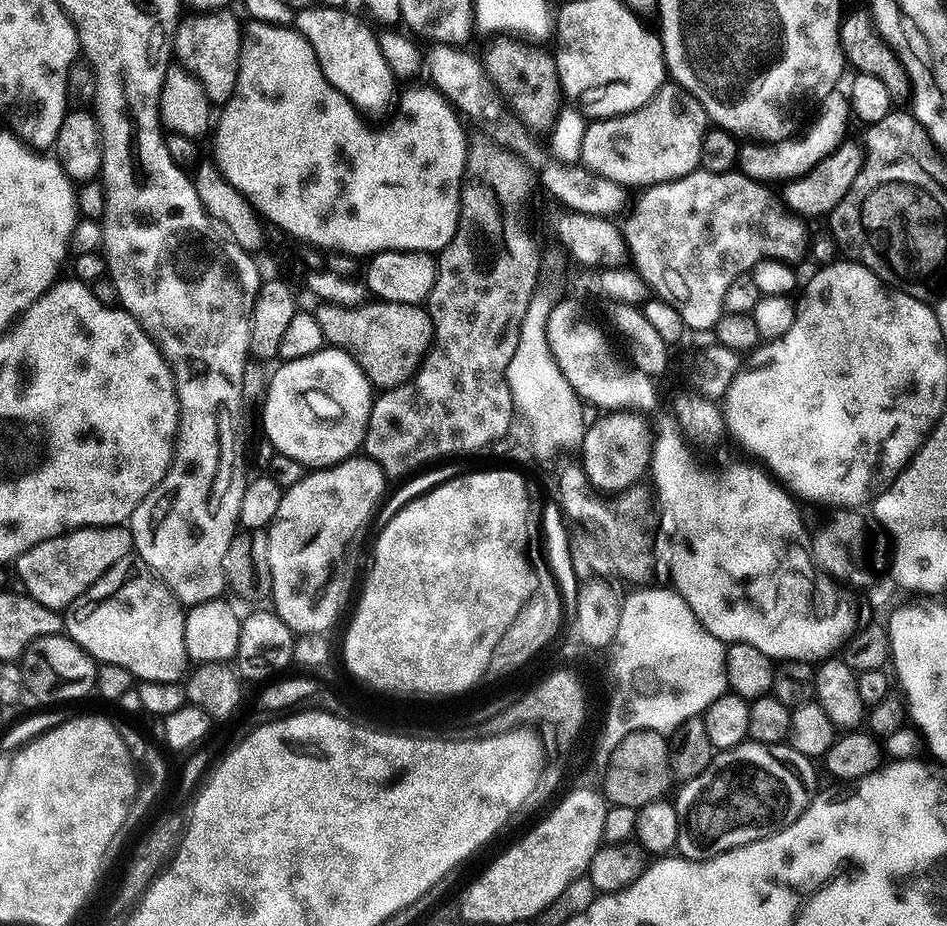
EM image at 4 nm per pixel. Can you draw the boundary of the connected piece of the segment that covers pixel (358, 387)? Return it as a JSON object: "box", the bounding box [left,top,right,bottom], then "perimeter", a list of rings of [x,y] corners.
{"box":[262,346,374,469],"perimeter":[[[325,346],[306,358],[285,360],[277,372],[271,373],[268,389],[262,401],[264,436],[276,452],[286,454],[309,469],[328,468],[357,455],[361,451],[374,399],[374,386],[364,371],[356,365],[354,358],[341,348]]]}

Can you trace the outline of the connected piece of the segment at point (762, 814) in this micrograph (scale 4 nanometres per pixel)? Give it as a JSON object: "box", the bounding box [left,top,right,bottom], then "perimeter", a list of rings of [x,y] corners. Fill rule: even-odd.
{"box":[674,742,816,860],"perimeter":[[[745,742],[717,751],[713,755],[710,766],[706,766],[706,770],[702,770],[702,774],[698,774],[692,780],[685,780],[679,785],[680,793],[674,796],[676,813],[678,814],[678,842],[675,851],[683,856],[686,860],[709,860],[718,854],[722,854],[726,850],[734,850],[738,846],[746,846],[750,842],[758,842],[765,840],[768,836],[773,836],[776,832],[781,832],[786,826],[790,826],[790,822],[794,822],[808,809],[810,803],[810,795],[808,796],[808,784],[812,784],[816,780],[816,768],[809,757],[798,754],[798,750],[794,750],[787,743],[778,744],[773,747],[771,744],[757,744],[755,742]]]}

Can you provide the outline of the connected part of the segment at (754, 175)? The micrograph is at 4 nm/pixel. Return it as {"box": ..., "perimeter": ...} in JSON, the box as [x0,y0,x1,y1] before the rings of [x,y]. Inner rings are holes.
{"box":[738,90,850,182],"perimeter":[[[840,90],[832,92],[820,101],[819,111],[820,117],[812,125],[809,123],[803,131],[787,140],[778,140],[775,143],[766,142],[757,144],[758,146],[741,145],[738,150],[739,171],[757,182],[767,182],[766,180],[782,182],[795,179],[797,176],[804,176],[811,168],[818,166],[818,162],[822,162],[822,158],[826,158],[835,148],[845,143],[846,120],[850,118],[847,95]]]}

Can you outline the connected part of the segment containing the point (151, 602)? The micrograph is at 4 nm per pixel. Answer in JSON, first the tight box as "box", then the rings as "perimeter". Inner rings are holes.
{"box":[63,556,190,682],"perimeter":[[[123,556],[63,613],[64,632],[100,664],[126,666],[137,681],[180,682],[190,668],[184,641],[186,612],[141,556]]]}

